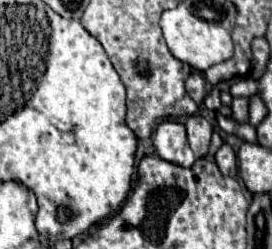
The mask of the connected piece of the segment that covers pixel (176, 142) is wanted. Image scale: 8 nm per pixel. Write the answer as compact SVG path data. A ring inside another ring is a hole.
M163 121L153 135L153 145L161 159L171 161L175 165L191 167L195 161L193 151L187 147L185 127L177 121Z

